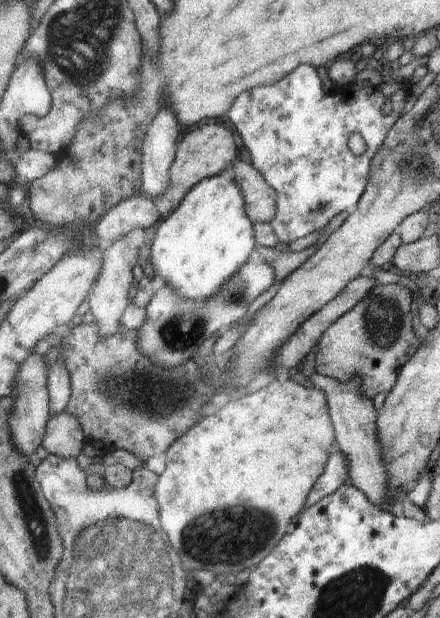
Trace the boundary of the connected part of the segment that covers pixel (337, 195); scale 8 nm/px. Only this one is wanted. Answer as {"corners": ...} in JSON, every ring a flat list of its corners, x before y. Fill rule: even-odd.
{"corners":[[300,65,300,69,284,77,284,81,278,81,272,87,250,89,240,101,236,101,236,105,232,105,232,111,226,113,224,119,237,129,247,160,276,190,278,211,269,224,279,241,290,244,314,231,323,230,334,215,359,203,370,179,374,157,399,119,406,99,411,96,411,86,410,81,402,83,401,89,389,99,380,93,379,87,360,87,356,82,326,91,316,69,312,65],[352,133,360,133,364,138,366,151,362,155,355,155,348,148,348,137]]}

